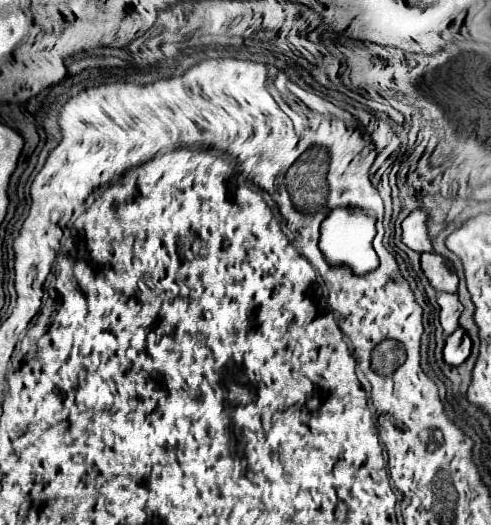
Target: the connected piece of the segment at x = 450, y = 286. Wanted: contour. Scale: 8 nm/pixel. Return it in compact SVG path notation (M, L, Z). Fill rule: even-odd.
M435 252L421 254L421 268L437 292L457 292L459 278L443 256Z

